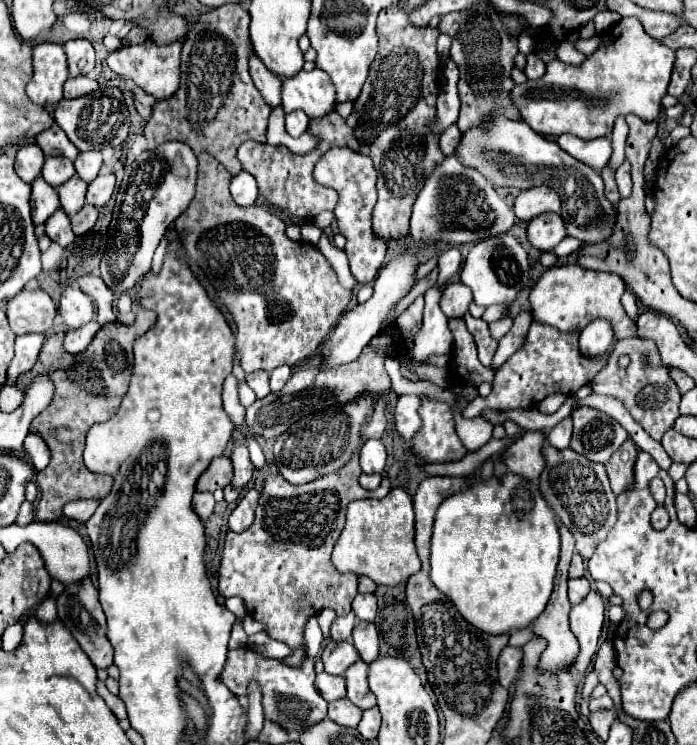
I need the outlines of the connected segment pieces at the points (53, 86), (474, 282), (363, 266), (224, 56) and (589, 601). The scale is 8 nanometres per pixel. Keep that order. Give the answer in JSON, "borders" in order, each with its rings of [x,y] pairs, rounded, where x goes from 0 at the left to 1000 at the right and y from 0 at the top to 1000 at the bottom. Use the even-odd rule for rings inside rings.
{"borders":[[[[56,58],[47,63],[47,106],[39,111],[39,128],[50,141],[76,144],[90,133],[90,111],[99,106],[96,77],[82,58]]],[[[725,313],[687,323],[670,342],[661,361],[661,380],[679,391],[681,407],[690,412],[702,409],[733,409],[745,391],[759,380],[759,348],[745,323]]],[[[478,197],[458,213],[458,219],[452,221],[449,238],[458,248],[478,251],[486,259],[486,272],[478,286],[484,291],[489,315],[498,321],[495,340],[498,340],[506,372],[518,383],[538,377],[544,361],[549,358],[555,329],[552,329],[552,323],[541,321],[538,313],[532,310],[532,281],[541,270],[541,256],[538,256],[541,230],[535,227],[535,216],[518,205],[504,205],[504,200]]],[[[334,4],[317,7],[280,26],[263,52],[257,119],[248,130],[225,136],[220,157],[208,168],[214,200],[237,189],[263,189],[280,200],[283,208],[303,205],[331,235],[346,230],[346,219],[340,216],[343,195],[357,187],[380,189],[383,157],[389,152],[357,101],[363,66],[354,36],[357,17]],[[303,50],[311,52],[311,60]]],[[[848,791],[845,799],[834,809],[819,815],[819,826],[816,826],[819,847],[825,850],[834,866],[831,882],[825,887],[828,906],[836,906],[842,901],[848,882],[859,871],[859,852],[865,842],[865,817],[868,817],[868,809],[854,791]]]]}

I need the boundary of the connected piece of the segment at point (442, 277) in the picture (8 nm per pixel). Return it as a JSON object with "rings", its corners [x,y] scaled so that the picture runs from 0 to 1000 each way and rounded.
{"rings":[[[653,332],[641,334],[630,345],[630,374],[627,374],[627,385],[636,388],[644,380],[644,374],[659,364],[659,358],[661,358],[661,340],[659,340],[659,334],[653,334]]]}

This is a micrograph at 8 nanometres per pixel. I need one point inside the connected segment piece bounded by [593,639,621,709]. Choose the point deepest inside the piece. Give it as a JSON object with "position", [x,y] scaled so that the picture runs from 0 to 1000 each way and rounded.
{"position":[868,889]}

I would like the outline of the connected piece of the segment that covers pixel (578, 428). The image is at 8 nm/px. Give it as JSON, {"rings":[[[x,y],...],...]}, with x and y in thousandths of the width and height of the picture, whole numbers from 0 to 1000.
{"rings":[[[831,546],[819,554],[819,562],[822,562],[819,603],[839,611],[845,619],[868,624],[874,613],[900,589],[897,576],[874,557],[857,549]]]}

